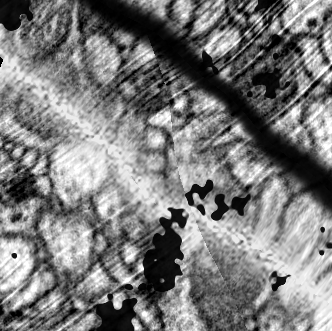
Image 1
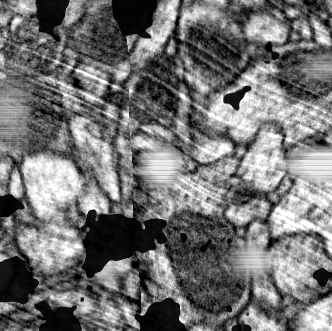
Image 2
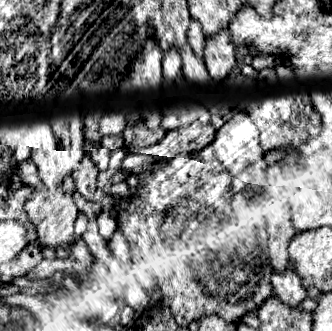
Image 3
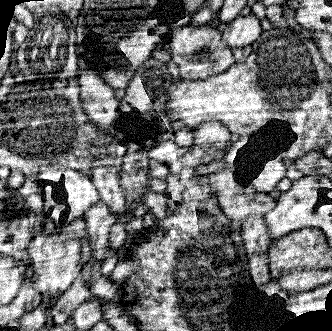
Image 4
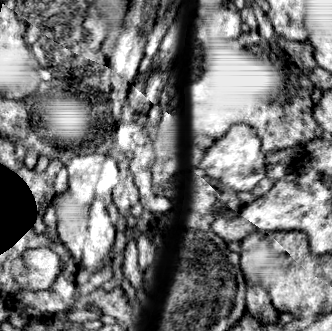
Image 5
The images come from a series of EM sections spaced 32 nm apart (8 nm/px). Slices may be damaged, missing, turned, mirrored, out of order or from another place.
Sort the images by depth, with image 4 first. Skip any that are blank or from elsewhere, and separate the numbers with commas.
4, 1, 3, 2, 5

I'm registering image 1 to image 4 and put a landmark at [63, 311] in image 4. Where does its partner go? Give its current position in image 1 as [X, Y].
[84, 297]

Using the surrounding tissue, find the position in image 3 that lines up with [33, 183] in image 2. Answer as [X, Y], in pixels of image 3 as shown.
[8, 136]

